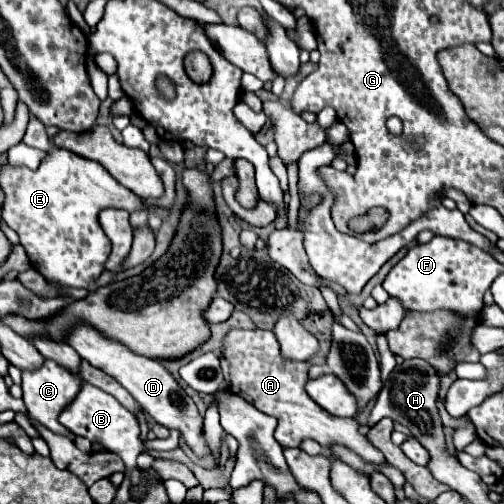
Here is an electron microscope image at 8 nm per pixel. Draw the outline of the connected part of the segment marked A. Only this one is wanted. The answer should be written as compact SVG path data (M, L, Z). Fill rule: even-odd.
M230 330L224 338L220 352L222 372L228 390L244 396L260 412L274 416L278 420L274 438L282 446L300 446L302 440L312 438L328 450L334 444L346 446L356 452L370 466L384 466L386 458L368 442L368 436L360 432L356 418L338 418L324 408L320 408L304 390L308 382L308 364L306 362L288 362L280 356L280 344L270 330Z

